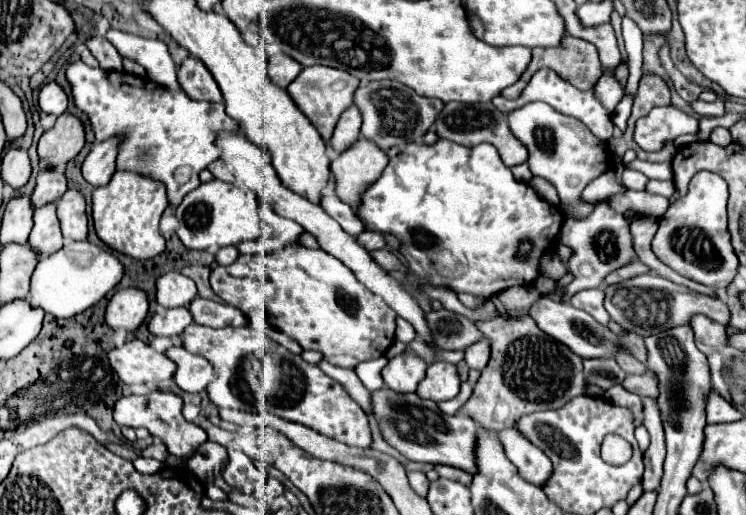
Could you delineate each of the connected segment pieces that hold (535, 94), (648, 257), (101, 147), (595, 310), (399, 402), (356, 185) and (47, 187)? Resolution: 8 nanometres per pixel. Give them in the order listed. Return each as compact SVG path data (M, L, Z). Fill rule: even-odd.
M544 68L537 71L528 83L528 87L522 91L522 95L518 99L506 99L502 95L498 95L498 97L492 99L492 103L502 113L510 113L512 109L518 109L518 107L522 107L526 103L532 103L532 101L544 101L544 103L552 105L558 113L568 115L568 117L576 117L578 121L582 121L602 141L608 141L612 137L612 119L608 115L608 109L594 95L594 89L590 89L590 91L578 91L578 89L574 89L574 86L564 81L551 69Z
M640 217L630 225L630 233L632 233L632 239L634 239L634 251L636 251L638 259L644 265L648 265L652 273L656 273L656 275L660 275L664 279L670 279L672 283L678 283L678 285L684 285L684 287L688 287L692 291L716 297L716 291L712 287L704 287L704 285L700 285L696 281L690 281L690 279L682 277L682 275L678 275L676 271L672 271L670 267L666 267L662 261L658 261L658 257L650 249L650 243L652 243L652 237L656 235L656 229L658 229L658 219L654 219L654 217Z
M110 137L106 141L94 143L92 151L82 163L82 175L90 185L100 187L110 181L116 171L116 155L120 151L120 141L120 137Z
M602 289L578 291L578 293L570 299L572 307L576 307L576 309L582 309L582 311L590 313L590 315L600 323L600 325L608 325L610 317L608 317L608 313L606 313L606 309L604 309L602 301L604 301L604 293L602 293Z
M388 387L376 389L372 397L372 415L380 427L382 439L410 461L444 463L468 473L476 473L474 443L478 425L468 415L446 415L434 401L420 399L416 393L396 393Z
M360 137L346 151L338 153L330 165L336 177L336 195L356 209L360 193L380 177L388 165L388 155L374 141Z
M46 167L40 171L40 175L36 177L36 189L32 193L32 203L34 209L38 205L44 203L52 203L56 199L60 199L66 191L66 175L62 171L58 171L56 167Z

